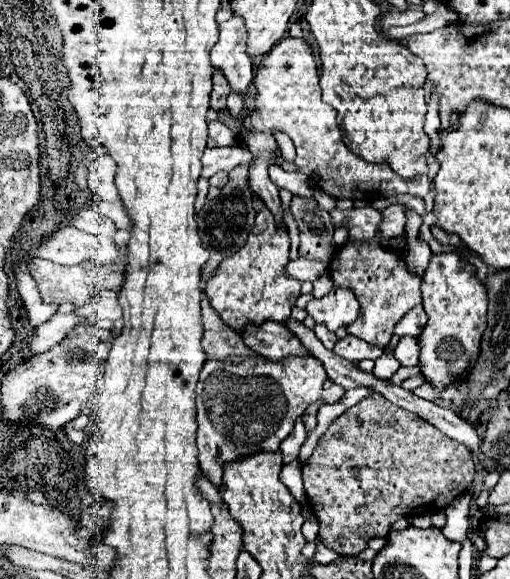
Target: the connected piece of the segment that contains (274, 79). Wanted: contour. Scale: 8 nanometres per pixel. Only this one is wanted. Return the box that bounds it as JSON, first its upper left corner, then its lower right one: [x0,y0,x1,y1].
[251,36,431,200]

